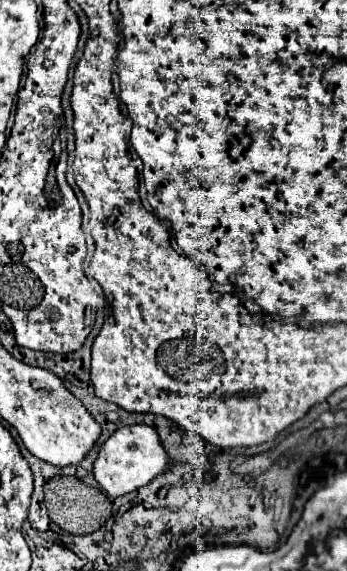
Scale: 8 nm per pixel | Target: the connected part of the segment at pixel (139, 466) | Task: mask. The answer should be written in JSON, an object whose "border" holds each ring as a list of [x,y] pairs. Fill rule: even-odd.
{"border":[[[136,424],[136,426],[124,426],[118,428],[102,446],[98,452],[98,458],[94,462],[94,478],[98,480],[100,488],[116,498],[124,496],[132,490],[138,490],[146,486],[154,476],[158,476],[168,464],[168,456],[160,444],[160,438],[154,428]]]}

